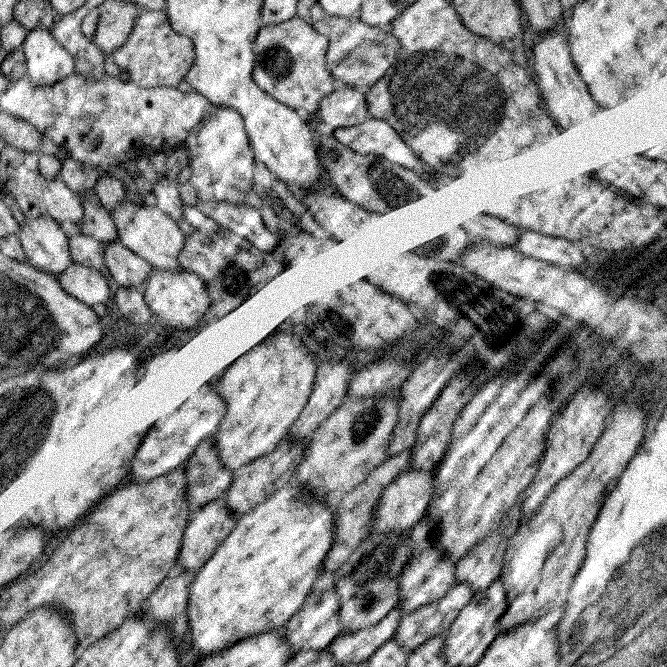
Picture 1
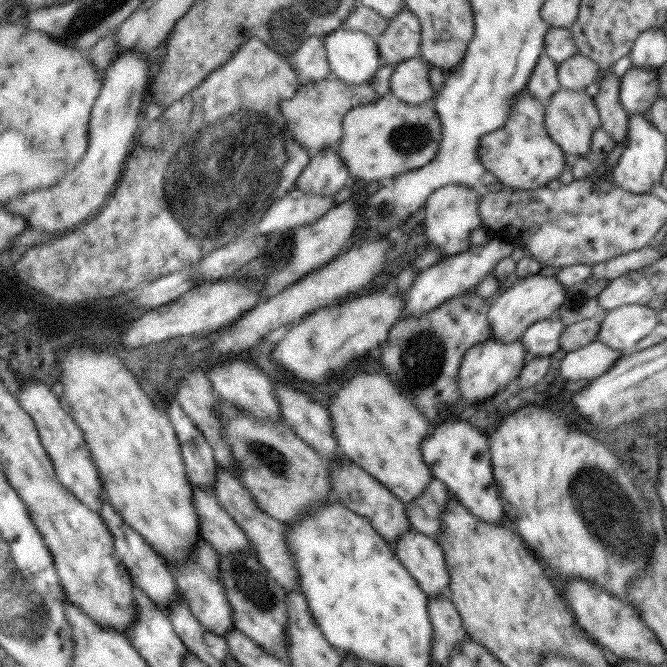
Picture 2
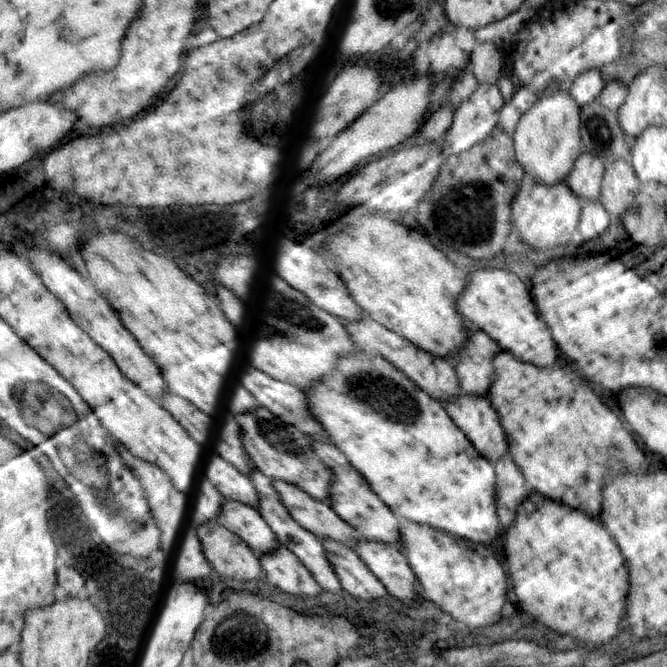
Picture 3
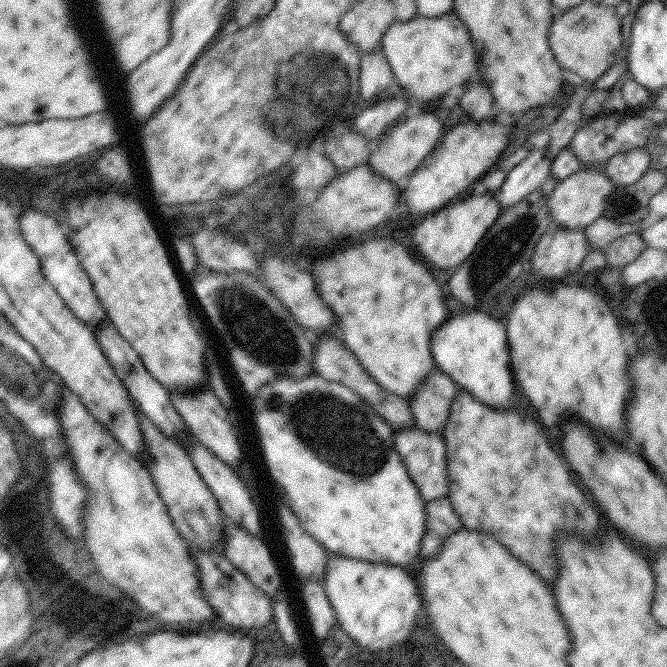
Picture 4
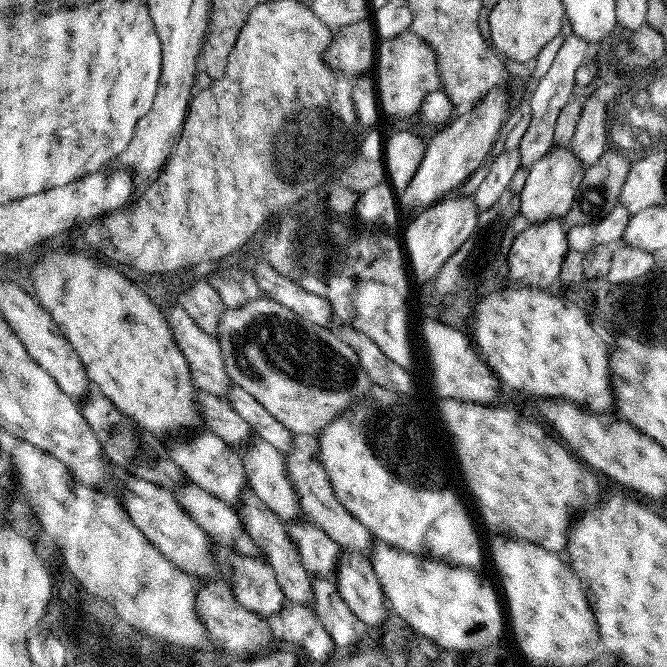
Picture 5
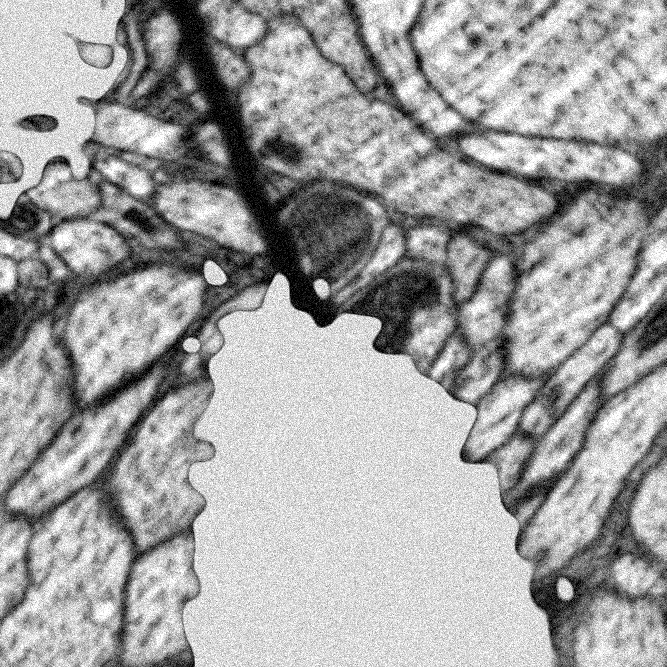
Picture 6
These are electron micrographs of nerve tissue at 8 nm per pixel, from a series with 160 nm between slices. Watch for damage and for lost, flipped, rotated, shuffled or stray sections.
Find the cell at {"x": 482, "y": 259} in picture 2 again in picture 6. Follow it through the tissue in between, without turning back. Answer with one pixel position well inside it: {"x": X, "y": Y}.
{"x": 134, "y": 179}

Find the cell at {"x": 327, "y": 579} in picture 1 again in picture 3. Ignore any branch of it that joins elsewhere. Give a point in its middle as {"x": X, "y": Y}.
{"x": 362, "y": 509}

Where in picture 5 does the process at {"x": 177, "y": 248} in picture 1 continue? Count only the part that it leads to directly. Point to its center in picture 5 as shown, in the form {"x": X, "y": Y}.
{"x": 550, "y": 185}

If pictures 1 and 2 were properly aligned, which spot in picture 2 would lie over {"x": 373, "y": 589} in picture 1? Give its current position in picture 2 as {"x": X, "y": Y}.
{"x": 276, "y": 637}

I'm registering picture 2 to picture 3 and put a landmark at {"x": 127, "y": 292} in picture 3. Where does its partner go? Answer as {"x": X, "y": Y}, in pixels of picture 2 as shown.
{"x": 67, "y": 369}

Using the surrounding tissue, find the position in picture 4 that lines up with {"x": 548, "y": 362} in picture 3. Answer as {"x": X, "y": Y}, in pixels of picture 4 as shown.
{"x": 516, "y": 426}

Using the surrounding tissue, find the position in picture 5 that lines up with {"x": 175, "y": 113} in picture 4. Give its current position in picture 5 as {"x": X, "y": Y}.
{"x": 177, "y": 172}

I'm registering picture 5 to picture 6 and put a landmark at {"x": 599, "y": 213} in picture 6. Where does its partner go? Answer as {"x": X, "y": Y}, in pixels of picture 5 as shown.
{"x": 63, "y": 246}

